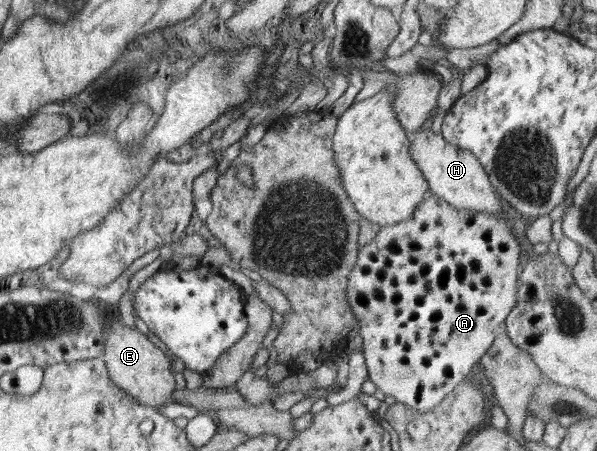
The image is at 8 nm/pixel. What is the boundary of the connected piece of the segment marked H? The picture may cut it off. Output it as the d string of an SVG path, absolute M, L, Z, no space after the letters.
M419 127L409 131L409 134L412 157L429 183L430 191L439 194L446 200L446 203L454 207L483 211L483 213L491 213L495 217L507 217L507 213L501 208L499 195L495 192L486 170L471 151L449 144L442 134L430 129L424 130Z

